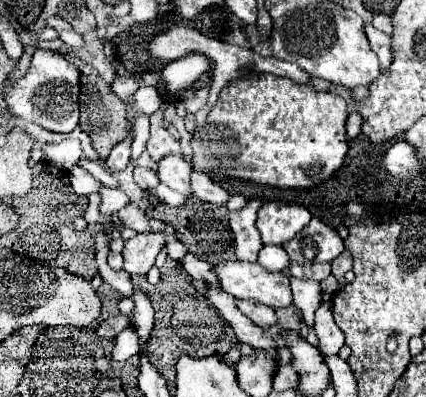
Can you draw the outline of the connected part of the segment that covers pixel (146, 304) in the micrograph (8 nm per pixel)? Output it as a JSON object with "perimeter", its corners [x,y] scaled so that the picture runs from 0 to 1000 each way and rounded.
{"perimeter":[[[315,728],[310,743],[315,763],[319,763],[319,793],[315,793],[315,814],[319,814],[319,834],[329,844],[329,879],[338,879],[338,864],[352,849],[357,834],[357,814],[362,814],[362,783],[352,758],[343,753],[343,743],[329,728]]]}

